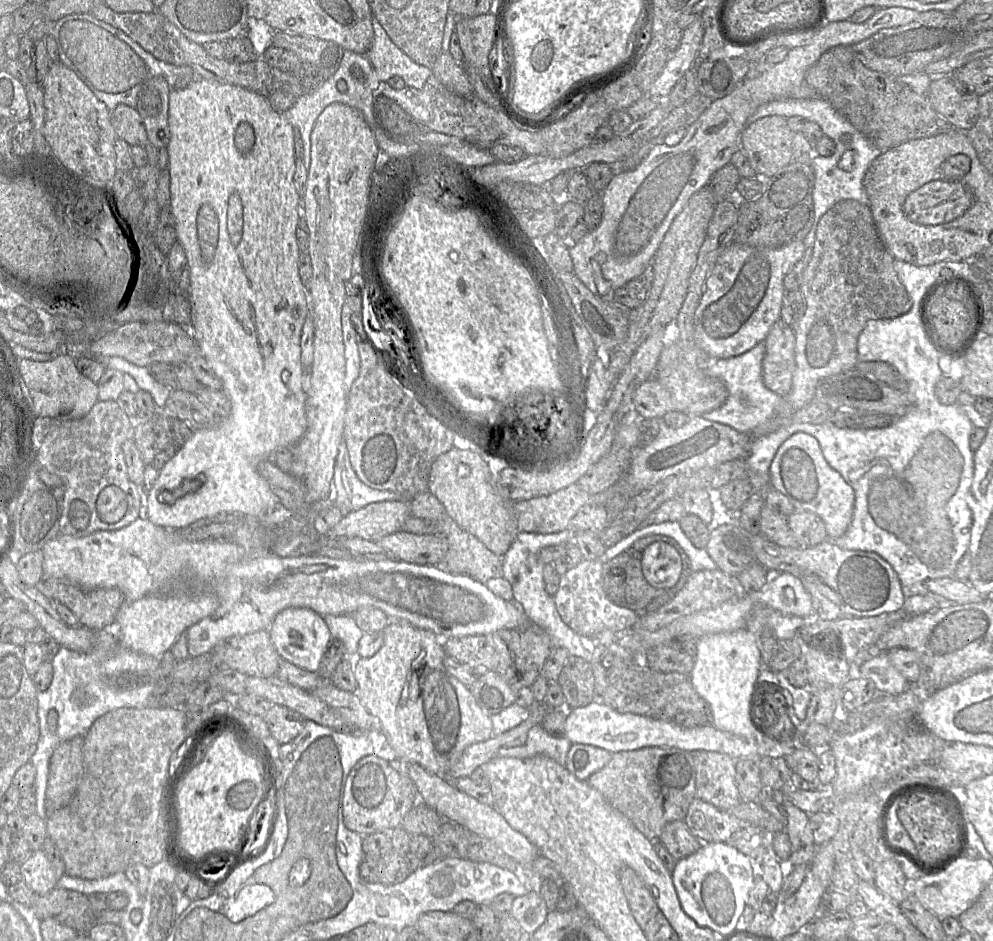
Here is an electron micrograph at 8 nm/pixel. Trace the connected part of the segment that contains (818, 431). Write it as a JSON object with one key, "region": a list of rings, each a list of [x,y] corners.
{"region":[[[894,259],[894,269],[912,299],[912,307],[898,318],[868,321],[858,339],[858,361],[886,362],[906,379],[911,408],[905,415],[894,418],[889,426],[877,429],[839,428],[831,423],[790,423],[755,438],[745,457],[749,470],[769,475],[771,463],[785,440],[798,432],[815,437],[828,464],[841,474],[855,492],[853,516],[847,531],[841,537],[829,540],[844,550],[874,552],[881,556],[893,567],[906,596],[910,587],[917,582],[953,577],[957,564],[969,548],[973,525],[966,497],[974,476],[974,451],[969,444],[974,425],[959,404],[941,404],[935,395],[935,386],[943,376],[939,367],[941,353],[928,337],[921,316],[921,299],[943,268],[975,281],[971,261],[941,261],[916,266]]]}

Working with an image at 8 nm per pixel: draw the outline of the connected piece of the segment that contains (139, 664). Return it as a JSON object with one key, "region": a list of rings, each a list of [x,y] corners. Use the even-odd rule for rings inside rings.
{"region":[[[114,624],[112,628],[103,629],[100,631],[95,632],[95,643],[92,648],[85,652],[78,652],[66,647],[60,647],[58,653],[53,658],[52,666],[53,666],[53,679],[49,686],[49,688],[45,691],[38,691],[37,692],[37,703],[38,703],[38,718],[39,718],[39,730],[40,736],[37,743],[37,748],[32,755],[30,762],[36,768],[36,778],[34,781],[34,788],[36,791],[36,800],[37,800],[37,811],[40,817],[47,819],[47,811],[45,808],[45,797],[46,797],[46,789],[48,783],[48,776],[49,776],[49,768],[50,768],[50,759],[54,752],[54,750],[64,741],[73,739],[77,736],[85,736],[91,725],[102,715],[113,711],[118,708],[128,707],[128,708],[147,708],[150,706],[154,706],[154,692],[156,691],[157,687],[162,684],[161,682],[161,660],[159,658],[155,658],[153,656],[145,655],[136,651],[132,650],[123,650],[119,648],[119,642],[117,633],[114,629]]]}

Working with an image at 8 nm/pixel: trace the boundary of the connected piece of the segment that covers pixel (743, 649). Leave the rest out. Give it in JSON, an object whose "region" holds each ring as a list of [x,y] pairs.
{"region":[[[748,628],[698,638],[697,656],[689,674],[697,693],[707,702],[711,724],[745,738],[760,738],[751,719],[751,696],[762,666],[758,637]]]}

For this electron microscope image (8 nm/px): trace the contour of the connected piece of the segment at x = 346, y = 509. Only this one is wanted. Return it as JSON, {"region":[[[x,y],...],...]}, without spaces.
{"region":[[[344,439],[338,448],[330,493],[325,500],[330,500],[343,516],[376,502],[401,501],[410,503],[410,500],[405,500],[400,494],[376,490],[364,484],[351,466]]]}

